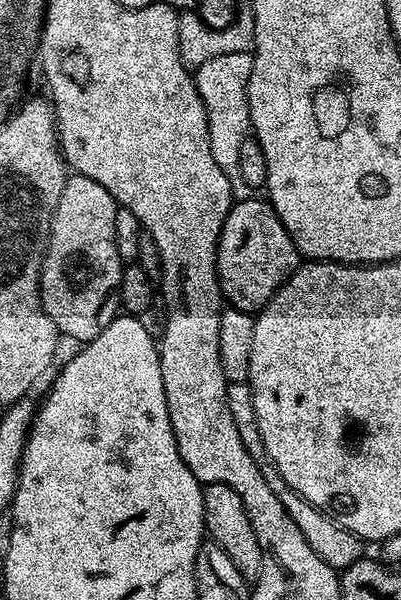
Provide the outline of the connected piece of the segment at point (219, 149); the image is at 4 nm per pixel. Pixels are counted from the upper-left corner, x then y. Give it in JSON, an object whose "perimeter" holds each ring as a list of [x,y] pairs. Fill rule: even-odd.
{"perimeter":[[[250,52],[222,55],[210,59],[193,72],[195,85],[201,94],[201,102],[207,111],[209,146],[213,150],[213,158],[217,158],[217,166],[221,166],[221,170],[225,170],[225,174],[229,176],[229,186],[235,200],[249,200],[253,196],[249,182],[245,182],[245,178],[239,176],[237,161],[241,155],[241,142],[248,140],[251,132],[247,87],[249,74],[253,74],[254,61],[255,57]]]}

